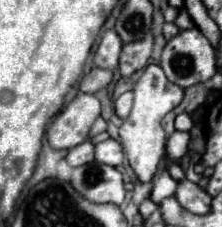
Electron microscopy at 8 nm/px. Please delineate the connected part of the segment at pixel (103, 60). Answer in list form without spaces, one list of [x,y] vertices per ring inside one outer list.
[[[107,30],[97,46],[97,52],[93,56],[95,66],[105,68],[105,70],[115,70],[119,64],[119,56],[121,56],[121,48],[123,42],[121,38],[115,34],[115,30]]]

